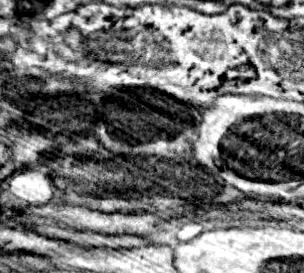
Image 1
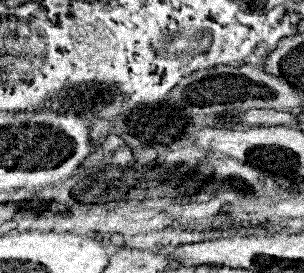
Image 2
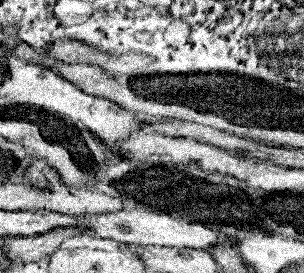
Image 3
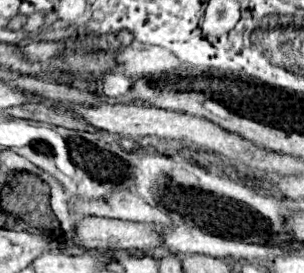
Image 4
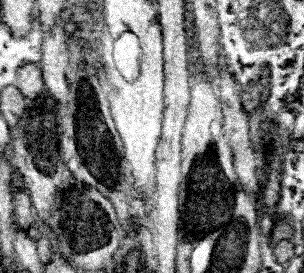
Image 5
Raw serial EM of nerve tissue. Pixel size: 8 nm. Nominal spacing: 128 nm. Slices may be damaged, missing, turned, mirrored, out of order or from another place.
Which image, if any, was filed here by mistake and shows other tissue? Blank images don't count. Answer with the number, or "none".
none

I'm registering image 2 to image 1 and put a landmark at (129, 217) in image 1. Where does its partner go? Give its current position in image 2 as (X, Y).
(179, 215)

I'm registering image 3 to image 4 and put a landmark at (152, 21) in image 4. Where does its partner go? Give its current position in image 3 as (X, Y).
(159, 29)

